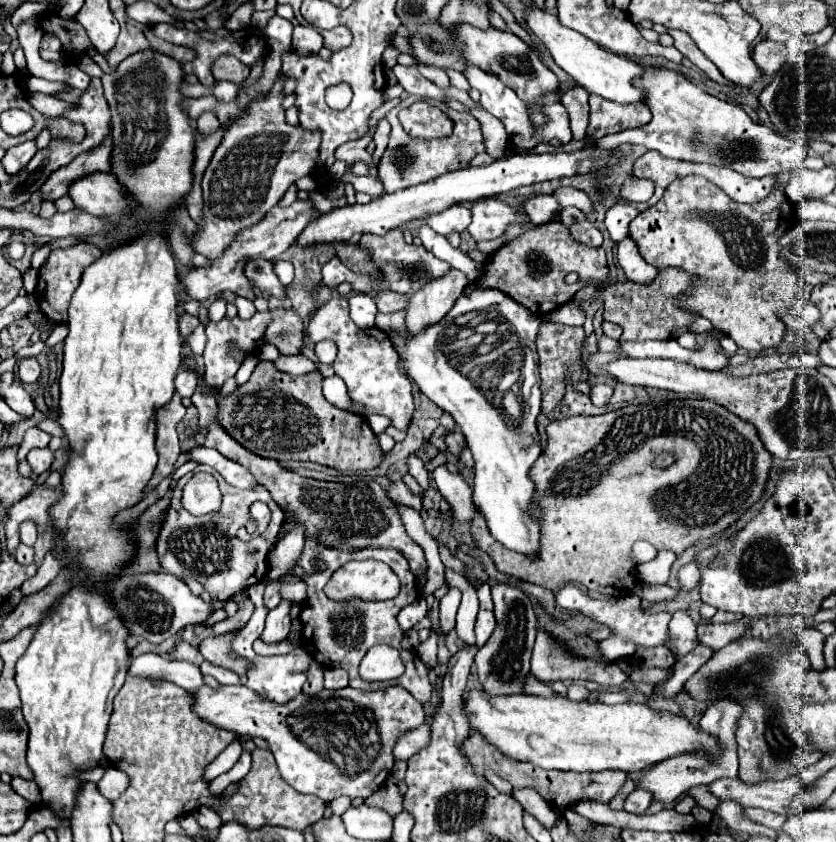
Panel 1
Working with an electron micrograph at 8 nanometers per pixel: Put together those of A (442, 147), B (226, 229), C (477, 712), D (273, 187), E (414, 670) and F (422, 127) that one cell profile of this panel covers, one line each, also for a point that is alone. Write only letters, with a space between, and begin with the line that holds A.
A
B D
C
E
F

